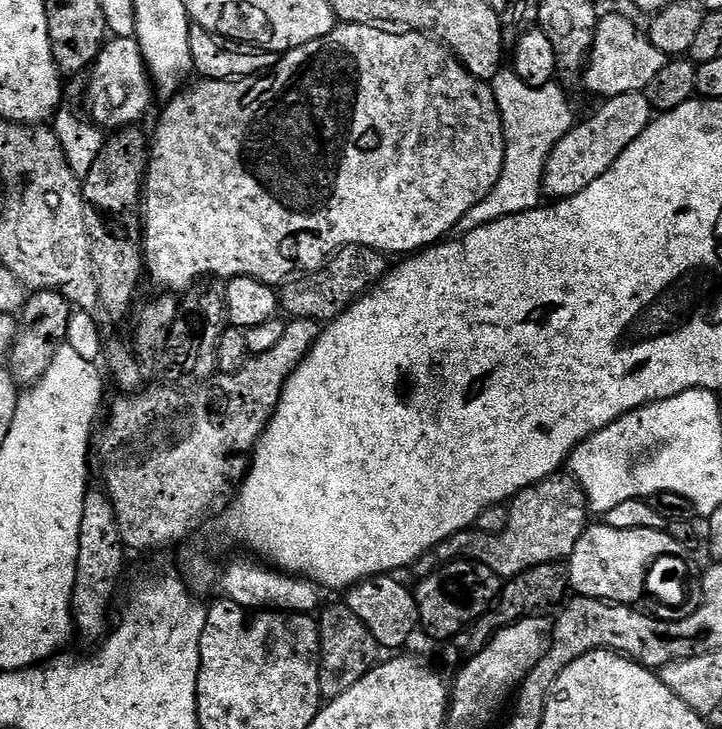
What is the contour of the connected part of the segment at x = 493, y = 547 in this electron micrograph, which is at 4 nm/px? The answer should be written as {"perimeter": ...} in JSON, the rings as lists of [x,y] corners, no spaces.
{"perimeter":[[[571,474],[547,476],[537,484],[530,485],[512,497],[507,509],[506,530],[469,530],[446,538],[416,561],[414,572],[417,572],[417,577],[423,578],[434,574],[456,560],[473,560],[482,566],[490,566],[490,570],[494,570],[494,574],[498,574],[501,581],[507,582],[536,566],[567,561],[578,538],[582,538],[590,523],[588,499],[580,483]]]}

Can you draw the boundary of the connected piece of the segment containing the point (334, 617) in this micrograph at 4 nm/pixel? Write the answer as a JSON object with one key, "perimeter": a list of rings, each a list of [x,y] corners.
{"perimeter":[[[338,602],[338,604],[332,604],[328,609],[326,608],[318,616],[320,695],[324,698],[331,698],[346,694],[346,690],[350,690],[350,686],[354,686],[354,682],[358,682],[371,668],[376,667],[381,659],[382,649],[362,618],[354,614],[354,611],[350,610],[344,602]]]}

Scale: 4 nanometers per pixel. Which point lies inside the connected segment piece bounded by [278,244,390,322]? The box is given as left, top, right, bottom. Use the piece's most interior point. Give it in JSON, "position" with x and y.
{"position":[354,270]}

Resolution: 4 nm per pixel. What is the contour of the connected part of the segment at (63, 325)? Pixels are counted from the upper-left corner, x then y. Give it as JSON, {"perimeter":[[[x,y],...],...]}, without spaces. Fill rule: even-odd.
{"perimeter":[[[42,288],[29,295],[22,317],[18,322],[18,333],[10,349],[10,371],[17,385],[31,386],[39,382],[42,374],[50,370],[50,362],[54,362],[54,354],[65,347],[70,330],[70,318],[74,305],[54,288]]]}

